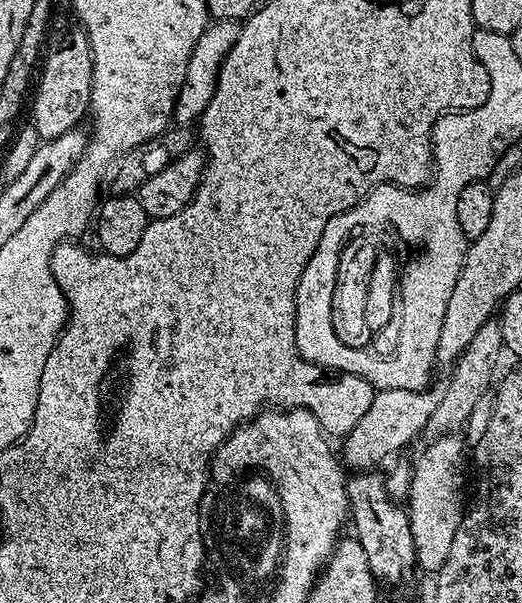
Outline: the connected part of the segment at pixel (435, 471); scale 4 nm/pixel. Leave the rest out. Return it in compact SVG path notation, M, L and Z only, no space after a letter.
M441 436L433 438L427 443L429 446L424 450L424 458L416 463L411 463L412 483L408 489L406 509L410 520L410 532L414 532L414 550L416 552L416 564L422 571L432 570L438 572L442 564L446 564L446 556L450 556L450 544L454 544L454 532L464 519L466 498L464 502L464 450L466 451L465 439L460 436Z

